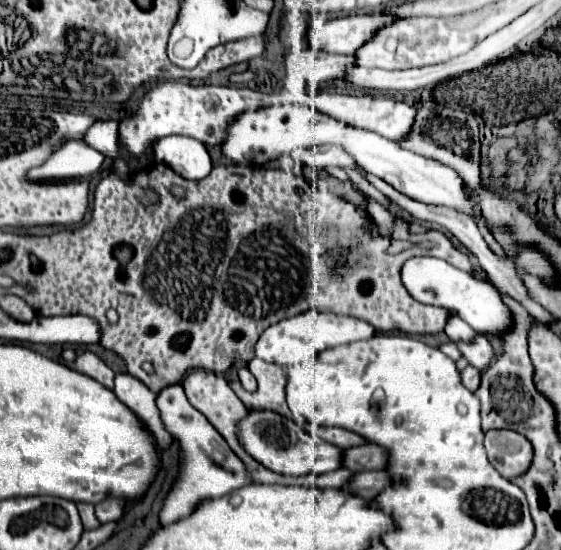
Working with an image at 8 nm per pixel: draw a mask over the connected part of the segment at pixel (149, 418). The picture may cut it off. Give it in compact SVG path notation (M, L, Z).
M118 374L114 394L122 404L126 404L140 420L144 421L153 433L161 450L168 449L173 440L160 420L158 408L154 408L154 394L142 386L140 380L134 380L130 374Z

